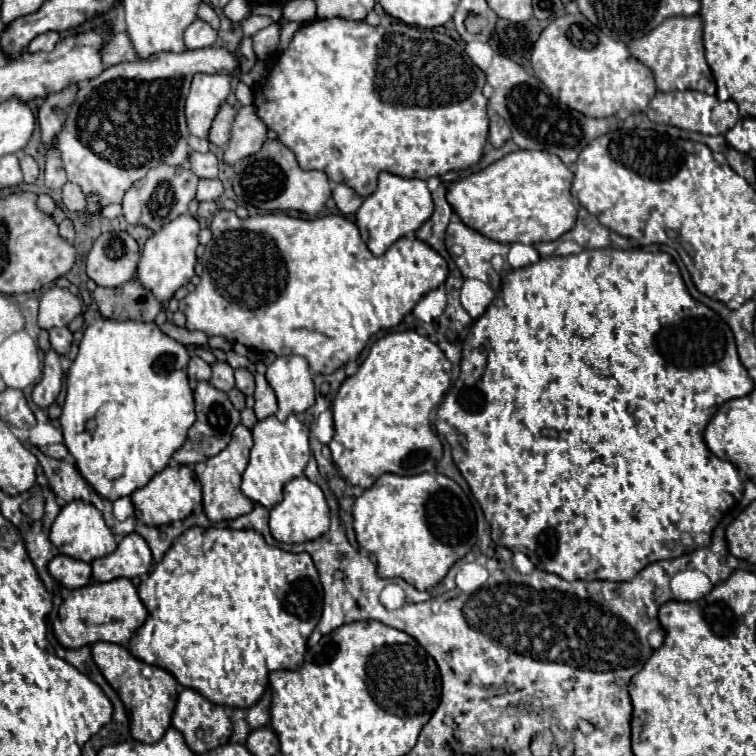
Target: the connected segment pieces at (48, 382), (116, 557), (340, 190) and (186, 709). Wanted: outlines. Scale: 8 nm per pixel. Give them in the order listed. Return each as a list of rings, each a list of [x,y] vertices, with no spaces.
[[[49,349],[45,353],[45,361],[43,363],[45,363],[43,365],[43,377],[33,387],[33,401],[41,409],[47,409],[57,399],[57,395],[61,391],[63,369],[61,369],[61,363],[59,363],[59,355],[53,349]]]
[[[131,533],[123,537],[123,541],[113,553],[91,561],[93,579],[95,581],[113,581],[117,577],[133,579],[147,573],[151,563],[153,557],[145,539],[137,533]]]
[[[339,183],[339,185],[333,187],[333,199],[335,199],[337,209],[343,215],[353,215],[361,207],[361,203],[363,203],[363,199],[351,187],[347,187],[343,183]]]
[[[193,689],[181,691],[173,711],[173,727],[183,733],[185,743],[197,755],[227,743],[233,731],[225,709]]]

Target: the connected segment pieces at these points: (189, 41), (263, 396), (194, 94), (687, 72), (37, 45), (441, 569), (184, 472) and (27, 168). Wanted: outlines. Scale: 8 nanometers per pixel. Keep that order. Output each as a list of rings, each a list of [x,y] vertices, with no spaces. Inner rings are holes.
[[[195,19],[185,31],[185,45],[187,45],[187,49],[211,47],[215,43],[215,39],[217,39],[217,31],[209,23],[205,23],[201,19]]]
[[[255,375],[255,415],[257,419],[265,419],[277,411],[277,397],[267,383],[265,375]]]
[[[199,73],[193,77],[191,91],[187,95],[187,105],[185,105],[185,117],[191,135],[207,139],[211,123],[221,103],[227,99],[229,91],[231,87],[227,75]]]
[[[699,15],[665,19],[647,35],[633,39],[629,43],[629,51],[635,59],[639,59],[653,71],[659,91],[699,89],[705,93],[715,93],[713,75],[703,55],[703,21]]]
[[[49,31],[49,33],[43,33],[43,35],[35,37],[35,39],[29,43],[27,51],[29,51],[29,53],[39,53],[39,51],[49,53],[49,51],[53,51],[53,49],[55,49],[55,45],[57,45],[57,43],[59,43],[59,33]]]
[[[393,473],[381,475],[371,489],[365,489],[353,505],[353,527],[357,543],[377,559],[377,575],[383,579],[399,577],[419,591],[435,587],[455,561],[465,557],[475,545],[475,513],[463,489],[441,473],[421,473],[401,477]]]
[[[167,465],[145,487],[137,489],[131,495],[131,501],[135,505],[135,515],[143,517],[145,525],[161,527],[171,521],[185,519],[201,503],[201,485],[197,481],[195,471],[189,465]]]
[[[21,155],[19,163],[21,163],[21,171],[25,175],[25,181],[35,181],[39,177],[39,165],[31,155]]]

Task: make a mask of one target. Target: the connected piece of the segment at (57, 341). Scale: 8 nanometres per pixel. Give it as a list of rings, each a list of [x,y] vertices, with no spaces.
[[[67,327],[61,329],[49,329],[49,337],[51,337],[51,347],[59,353],[59,355],[67,355],[71,349],[71,341],[73,341],[73,333]]]

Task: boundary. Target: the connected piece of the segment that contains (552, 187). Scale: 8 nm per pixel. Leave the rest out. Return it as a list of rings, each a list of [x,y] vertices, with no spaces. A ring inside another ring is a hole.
[[[513,151],[479,173],[473,173],[447,189],[447,201],[457,211],[467,227],[501,243],[541,243],[557,241],[563,233],[571,231],[577,219],[577,203],[571,195],[573,171],[549,151]]]

